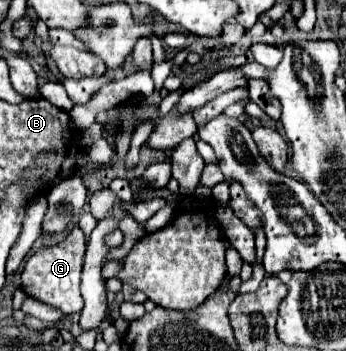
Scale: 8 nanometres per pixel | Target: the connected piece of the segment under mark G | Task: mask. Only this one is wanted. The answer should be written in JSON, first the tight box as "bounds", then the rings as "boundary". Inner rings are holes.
{"bounds":[21,226,85,314],"boundary":[[[75,226],[67,240],[57,244],[55,248],[41,248],[37,254],[33,254],[21,274],[23,280],[23,292],[39,302],[45,302],[49,306],[59,308],[63,314],[75,314],[83,308],[83,298],[79,292],[81,282],[81,264],[83,264],[83,252],[85,252],[85,238],[79,226]]]}

